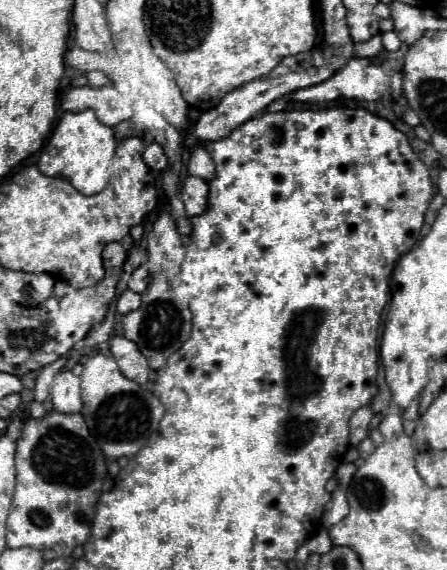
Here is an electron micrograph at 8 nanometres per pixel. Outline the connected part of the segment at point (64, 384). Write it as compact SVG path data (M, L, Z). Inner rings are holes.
M63 370L55 376L55 384L51 388L51 404L61 414L75 414L81 410L81 394L79 394L79 378L69 370Z

